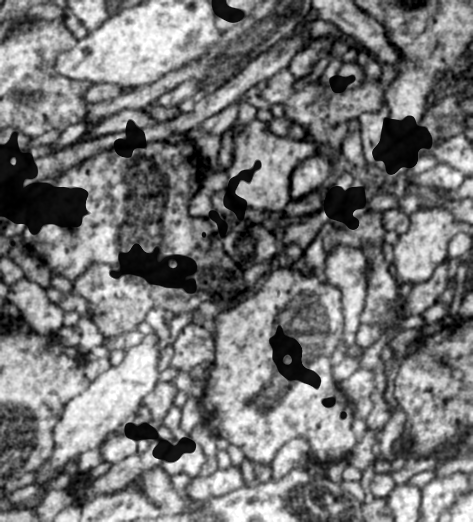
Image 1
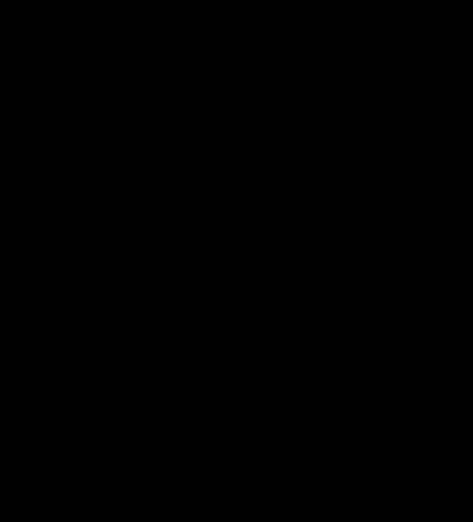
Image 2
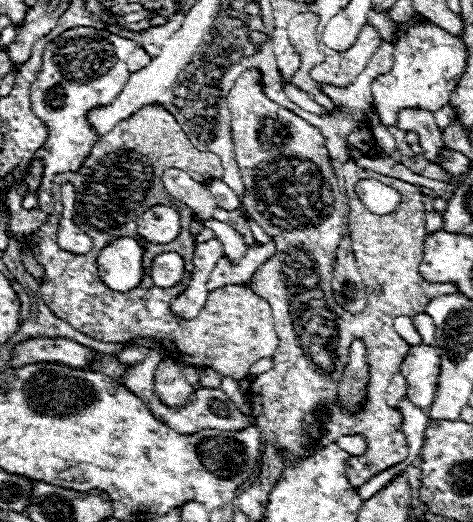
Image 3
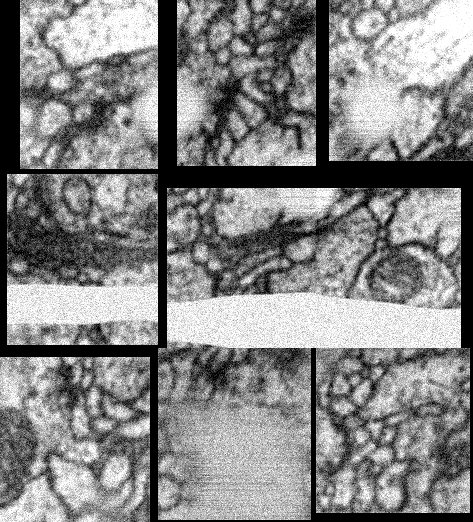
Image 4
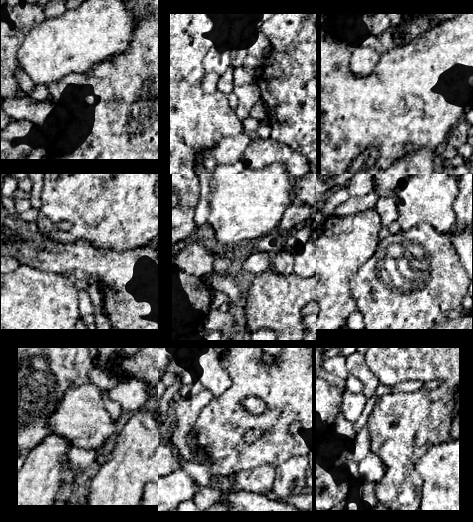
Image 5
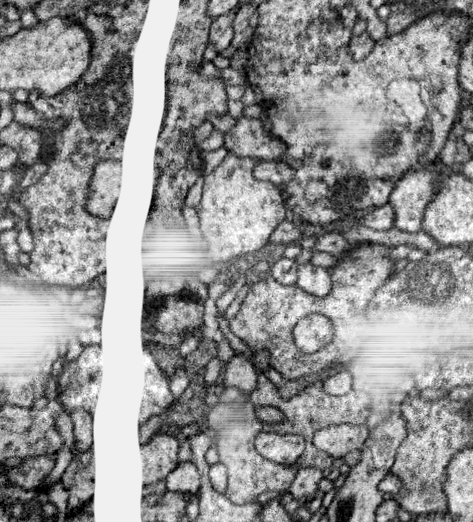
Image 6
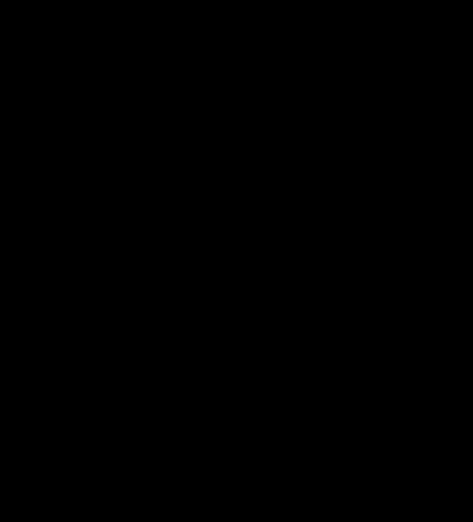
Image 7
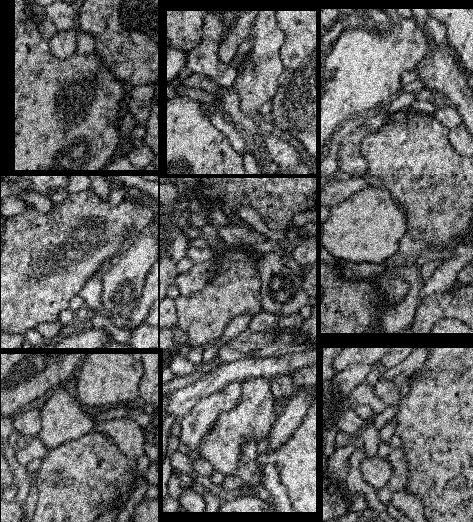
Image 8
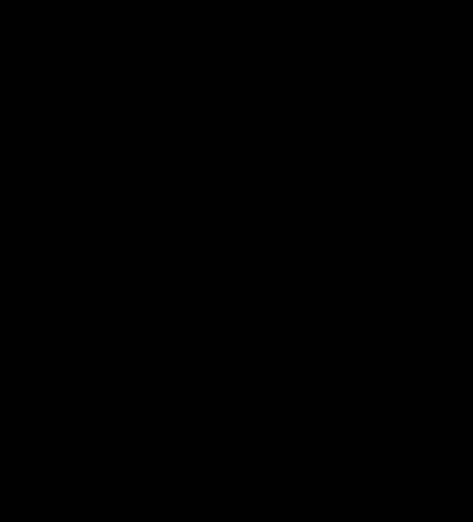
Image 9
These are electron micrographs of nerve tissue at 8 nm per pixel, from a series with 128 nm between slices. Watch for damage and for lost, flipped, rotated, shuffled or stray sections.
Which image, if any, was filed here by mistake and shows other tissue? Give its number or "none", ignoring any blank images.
3

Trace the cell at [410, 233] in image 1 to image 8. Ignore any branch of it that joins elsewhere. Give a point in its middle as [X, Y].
[109, 378]

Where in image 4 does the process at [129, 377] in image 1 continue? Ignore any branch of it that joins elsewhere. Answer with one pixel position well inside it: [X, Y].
[34, 516]

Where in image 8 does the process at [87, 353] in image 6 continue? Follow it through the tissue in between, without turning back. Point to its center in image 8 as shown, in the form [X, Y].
[45, 258]

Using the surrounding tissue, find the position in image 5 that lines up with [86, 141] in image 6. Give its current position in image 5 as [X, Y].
[107, 126]

